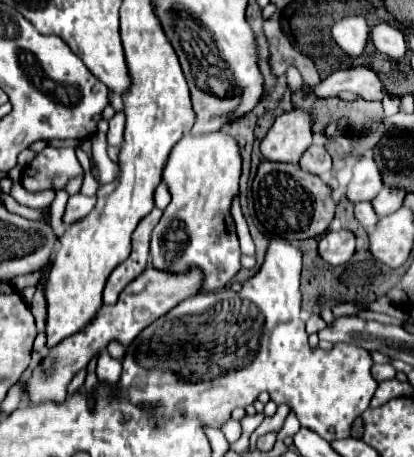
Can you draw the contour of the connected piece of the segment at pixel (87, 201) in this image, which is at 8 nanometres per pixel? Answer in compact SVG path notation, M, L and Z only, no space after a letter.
M72 195L68 199L68 205L66 205L66 213L64 213L64 221L66 225L70 225L72 221L78 221L82 219L84 215L88 215L88 211L92 211L96 203L96 197L86 197L86 195Z

